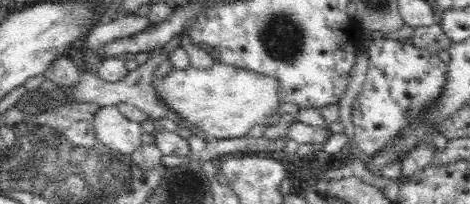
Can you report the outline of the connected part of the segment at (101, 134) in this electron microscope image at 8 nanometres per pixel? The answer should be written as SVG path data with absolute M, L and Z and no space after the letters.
M102 106L95 114L92 129L102 147L127 157L142 146L139 124L123 116L116 106Z

